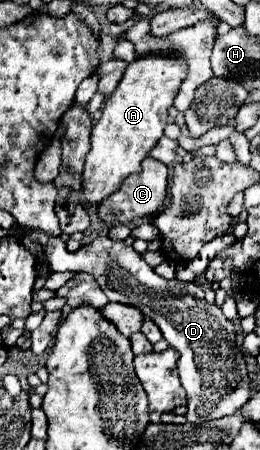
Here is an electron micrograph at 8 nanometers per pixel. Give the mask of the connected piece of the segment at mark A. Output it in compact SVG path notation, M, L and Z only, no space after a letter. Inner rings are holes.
M145 56L129 62L119 86L113 94L107 96L103 106L103 116L95 122L91 132L91 150L85 160L85 172L83 172L83 196L89 204L99 204L107 196L111 196L121 182L129 174L137 174L141 170L141 162L147 158L149 150L159 142L163 136L163 128L167 126L167 110L173 106L173 98L179 90L179 84L185 76L185 64L183 60L171 60L167 56Z

